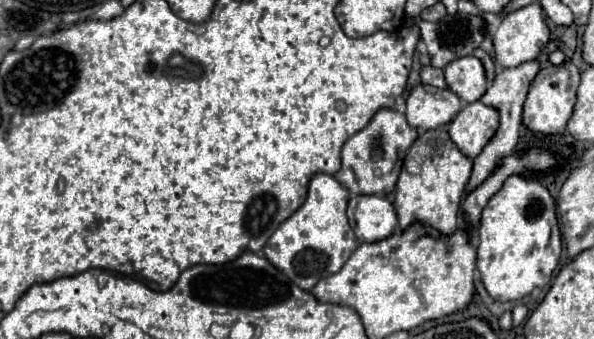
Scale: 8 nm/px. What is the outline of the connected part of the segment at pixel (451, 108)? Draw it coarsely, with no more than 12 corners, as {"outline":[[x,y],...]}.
{"outline":[[417,84],[407,96],[413,128],[439,128],[461,110],[449,88]]}

